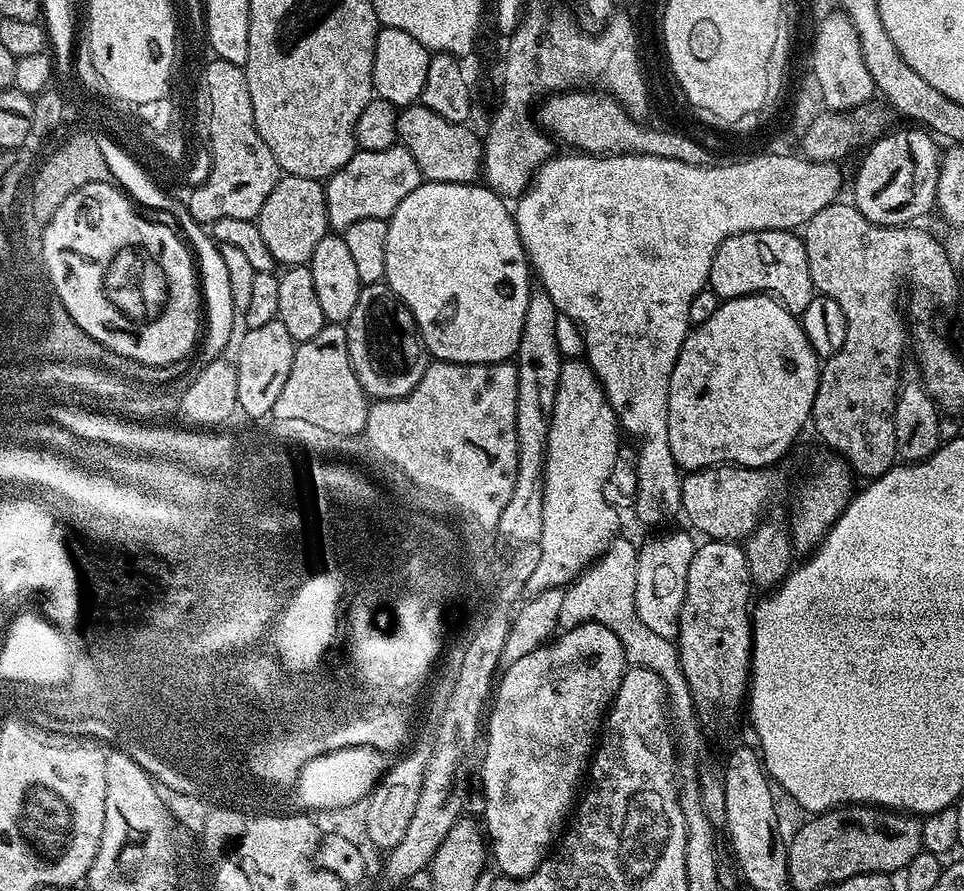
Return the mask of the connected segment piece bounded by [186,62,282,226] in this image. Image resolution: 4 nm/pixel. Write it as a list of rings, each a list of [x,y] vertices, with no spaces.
[[[234,62],[212,64],[207,73],[209,95],[213,104],[213,143],[216,144],[216,166],[211,180],[195,185],[196,195],[192,197],[192,206],[186,210],[193,221],[200,226],[210,226],[218,222],[218,218],[246,218],[255,220],[256,215],[269,196],[270,190],[282,175],[274,154],[270,154],[270,146],[262,142],[262,134],[258,134],[258,126],[254,122],[254,106],[250,102],[250,86],[246,86],[246,74],[243,67]]]

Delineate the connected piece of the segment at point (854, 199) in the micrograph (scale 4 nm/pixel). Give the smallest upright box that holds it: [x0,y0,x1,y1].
[851,126,942,228]

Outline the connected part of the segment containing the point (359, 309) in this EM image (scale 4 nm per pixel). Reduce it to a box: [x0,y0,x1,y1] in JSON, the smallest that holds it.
[346,283,430,400]

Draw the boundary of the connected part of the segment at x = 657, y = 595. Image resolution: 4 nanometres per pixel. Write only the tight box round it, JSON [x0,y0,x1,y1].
[635,532,696,640]

